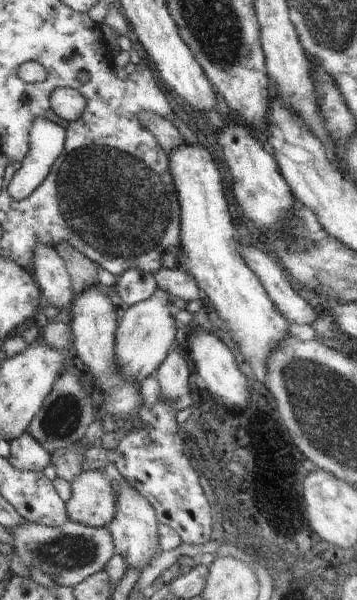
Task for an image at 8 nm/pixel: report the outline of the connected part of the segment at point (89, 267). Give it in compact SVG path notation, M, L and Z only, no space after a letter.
M60 242L55 246L59 256L63 259L65 268L70 276L70 281L74 291L80 293L89 285L100 286L97 280L98 266L74 249L69 243Z

